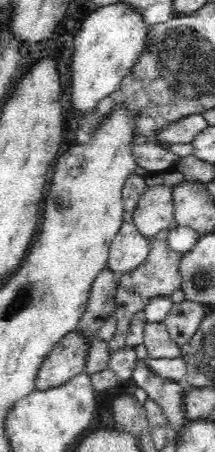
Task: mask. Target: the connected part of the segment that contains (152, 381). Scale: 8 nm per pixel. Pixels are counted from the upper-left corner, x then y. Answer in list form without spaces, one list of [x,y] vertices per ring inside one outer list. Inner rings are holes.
[[[138,360],[131,378],[136,382],[136,386],[147,392],[148,398],[162,407],[168,419],[168,426],[173,428],[176,434],[186,427],[185,422],[188,418],[185,415],[183,390],[177,382],[162,380],[162,377],[155,376],[143,360]]]

